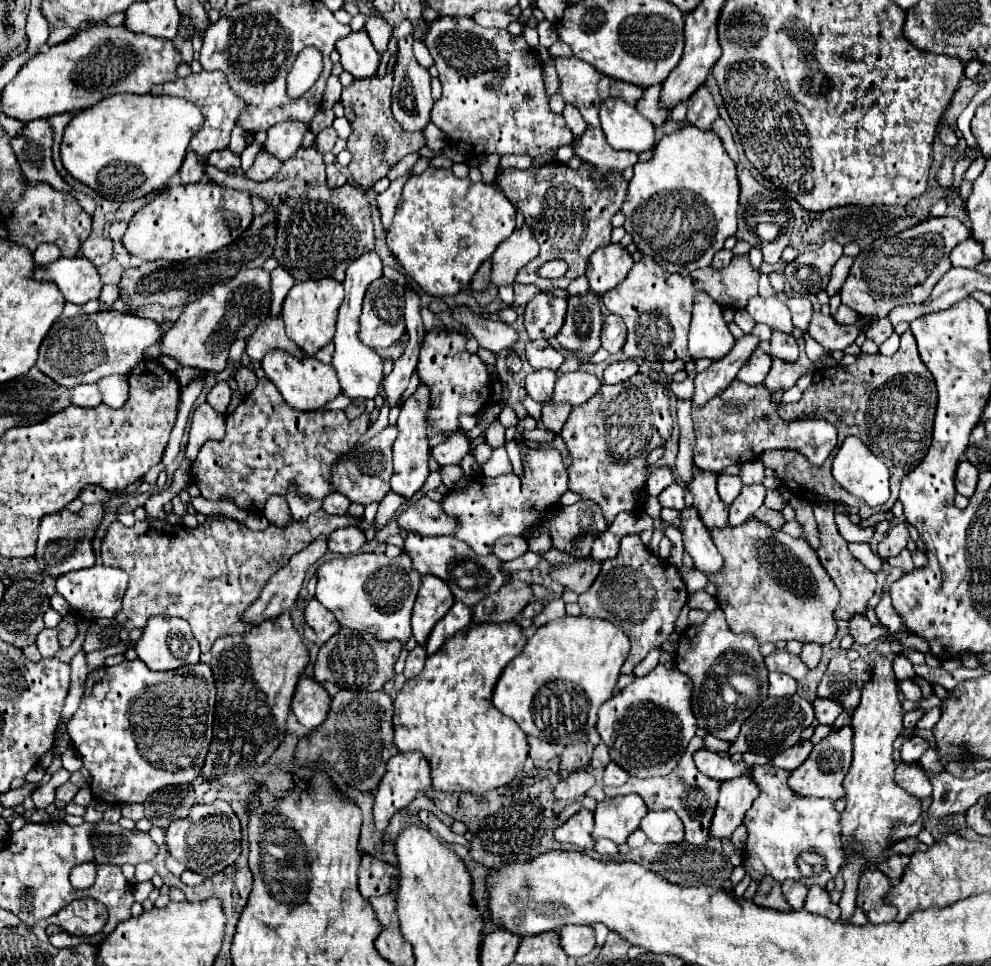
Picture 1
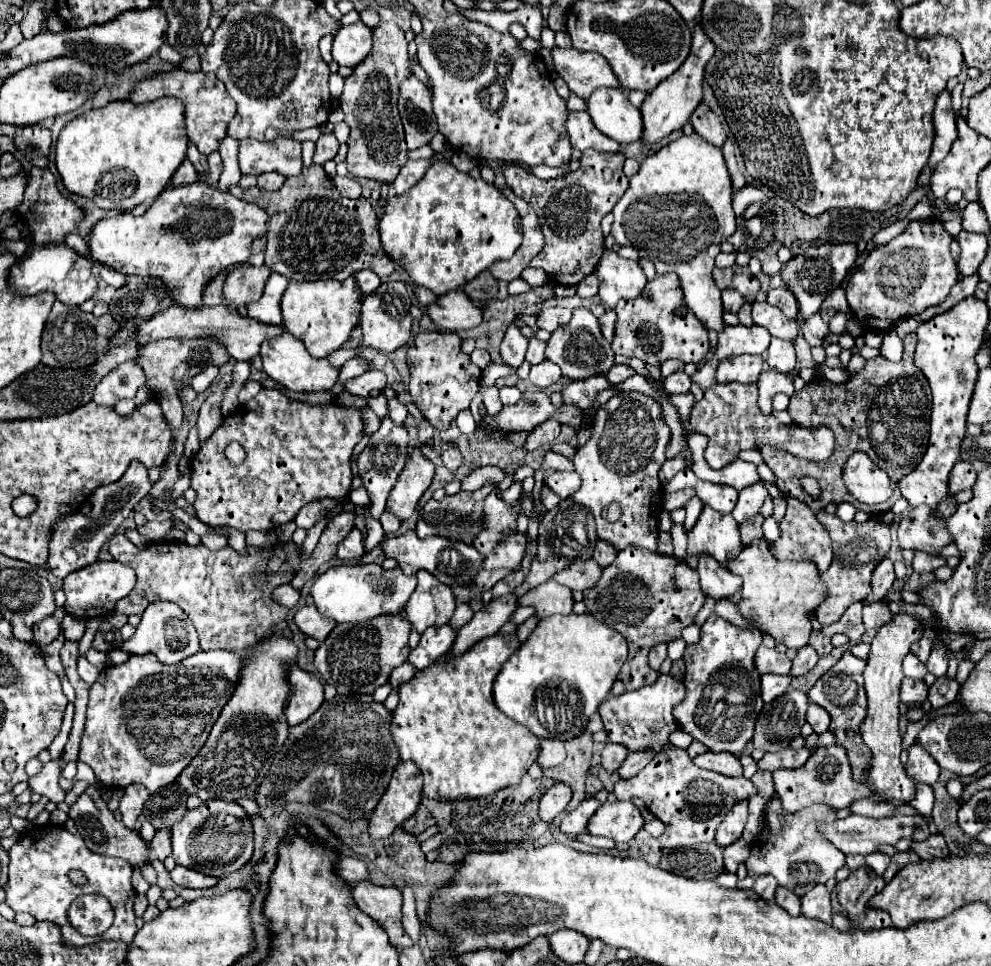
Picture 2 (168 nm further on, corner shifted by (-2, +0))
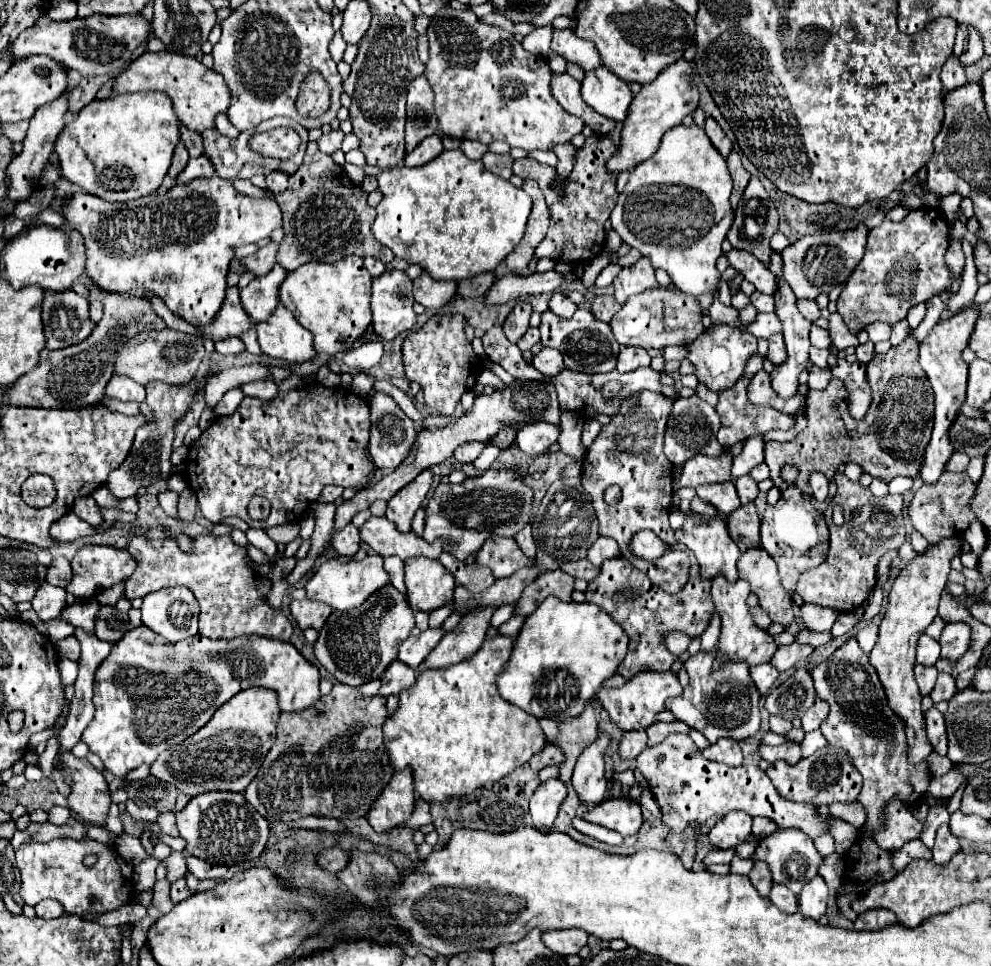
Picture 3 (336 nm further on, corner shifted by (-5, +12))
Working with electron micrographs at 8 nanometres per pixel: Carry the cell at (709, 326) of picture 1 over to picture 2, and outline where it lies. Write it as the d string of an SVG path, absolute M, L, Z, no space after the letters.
M693 133L647 155L639 173L629 179L629 189L613 207L615 221L611 235L615 241L621 247L631 245L639 257L653 261L657 275L675 273L683 289L685 305L707 329L715 331L723 327L723 305L711 271L715 257L721 253L719 245L735 231L731 199L733 187L721 149Z

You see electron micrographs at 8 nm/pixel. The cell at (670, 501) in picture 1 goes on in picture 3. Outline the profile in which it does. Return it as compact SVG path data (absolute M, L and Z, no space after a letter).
M696 455L688 463L684 463L680 479L672 483L674 491L680 487L698 487L704 483L722 483L732 479L730 475L732 467L732 457L722 455L722 457L706 457L706 455Z

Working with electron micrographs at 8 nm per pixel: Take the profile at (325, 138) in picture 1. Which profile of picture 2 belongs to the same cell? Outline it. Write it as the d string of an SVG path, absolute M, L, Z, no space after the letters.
M321 135L317 139L317 149L315 149L315 155L313 155L313 163L317 165L323 165L327 163L329 159L333 159L339 151L339 141L335 139L335 135Z

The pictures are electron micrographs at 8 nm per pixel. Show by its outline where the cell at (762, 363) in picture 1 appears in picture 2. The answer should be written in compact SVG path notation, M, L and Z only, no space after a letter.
M735 355L729 359L723 359L717 367L717 383L757 383L761 373L763 359L761 355Z

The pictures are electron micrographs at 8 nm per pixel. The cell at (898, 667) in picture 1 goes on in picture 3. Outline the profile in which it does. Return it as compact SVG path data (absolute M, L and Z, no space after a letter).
M922 635L918 639L918 645L916 645L916 663L920 663L920 665L934 665L938 659L940 659L940 645L938 645L938 641L928 637L928 635Z

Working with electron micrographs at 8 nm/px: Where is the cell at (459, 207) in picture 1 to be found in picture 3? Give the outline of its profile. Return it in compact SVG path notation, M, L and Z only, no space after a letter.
M460 149L442 151L436 159L420 167L386 169L378 175L378 181L384 199L376 205L378 215L372 223L374 237L384 247L390 247L396 257L420 265L432 279L462 281L484 271L494 271L524 237L532 209L532 199L522 189L516 189L510 181L492 175L484 169L482 161L468 159Z

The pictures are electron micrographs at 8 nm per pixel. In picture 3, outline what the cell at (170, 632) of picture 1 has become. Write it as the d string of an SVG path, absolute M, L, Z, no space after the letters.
M166 587L148 593L142 603L142 623L170 643L198 633L198 603L186 587Z

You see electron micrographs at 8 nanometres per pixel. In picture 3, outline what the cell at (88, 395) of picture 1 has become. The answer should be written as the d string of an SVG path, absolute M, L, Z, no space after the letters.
M112 375L112 379L106 385L106 393L104 395L112 395L112 399L120 399L120 401L144 401L146 391L140 383L136 383L134 379L128 379L126 375Z

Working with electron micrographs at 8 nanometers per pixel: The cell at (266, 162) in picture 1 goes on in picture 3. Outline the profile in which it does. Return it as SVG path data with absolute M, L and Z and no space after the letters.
M272 171L270 175L266 175L266 185L270 191L284 191L288 187L288 175L280 171Z

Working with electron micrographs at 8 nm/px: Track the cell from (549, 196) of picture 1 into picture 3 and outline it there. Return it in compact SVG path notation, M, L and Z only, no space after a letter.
M590 135L584 143L582 149L578 149L576 159L574 159L574 169L568 173L564 179L562 191L554 189L554 181L558 177L554 167L542 165L532 157L516 159L514 161L514 175L522 179L534 179L540 187L540 191L546 197L546 203L550 207L550 229L544 237L544 241L536 247L536 257L550 257L560 263L570 263L570 265L580 265L588 263L590 259L598 257L606 245L606 231L604 231L604 221L610 217L618 191L616 191L616 181L618 175L608 171L606 163L612 155L616 155L618 145L606 137L606 135Z

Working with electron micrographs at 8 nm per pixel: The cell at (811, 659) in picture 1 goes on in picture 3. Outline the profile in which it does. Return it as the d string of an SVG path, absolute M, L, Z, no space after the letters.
M792 643L786 647L780 647L774 657L772 657L772 665L778 671L788 671L792 667L796 667L800 661L806 661L810 655L814 653L812 645L802 645L802 643Z

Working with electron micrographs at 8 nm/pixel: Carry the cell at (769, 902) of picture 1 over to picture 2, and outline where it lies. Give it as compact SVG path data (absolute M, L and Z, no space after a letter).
M761 875L755 879L753 891L765 901L765 903L773 903L773 895L777 889L777 881L771 875Z

